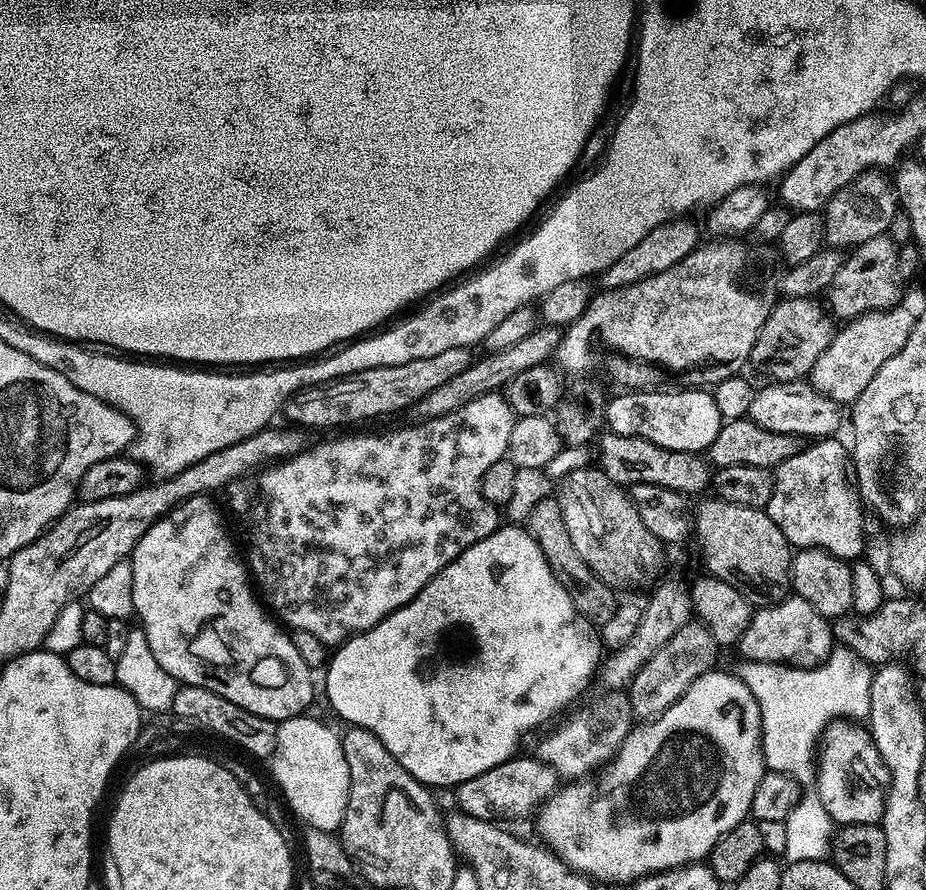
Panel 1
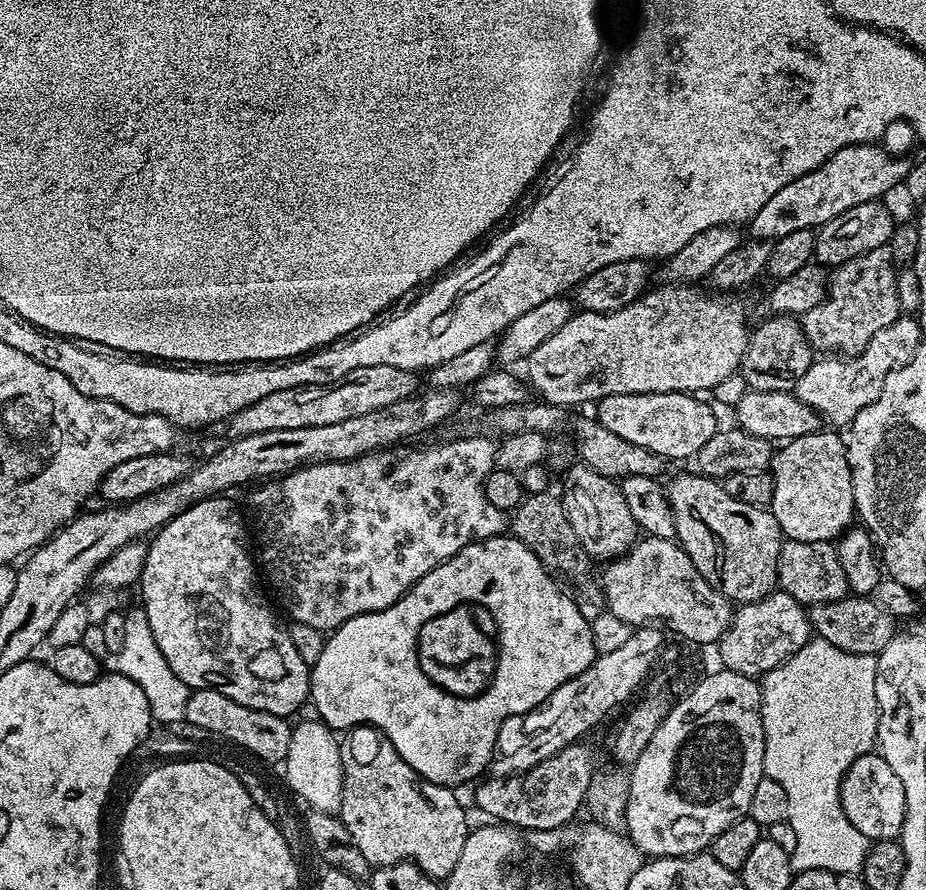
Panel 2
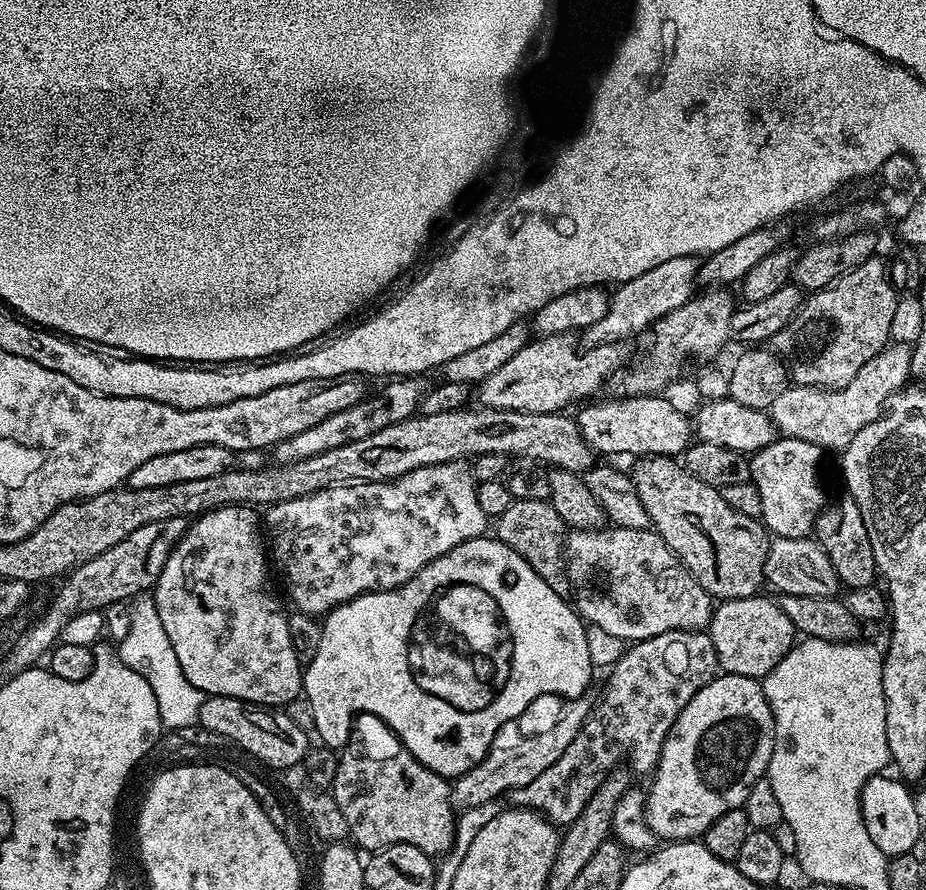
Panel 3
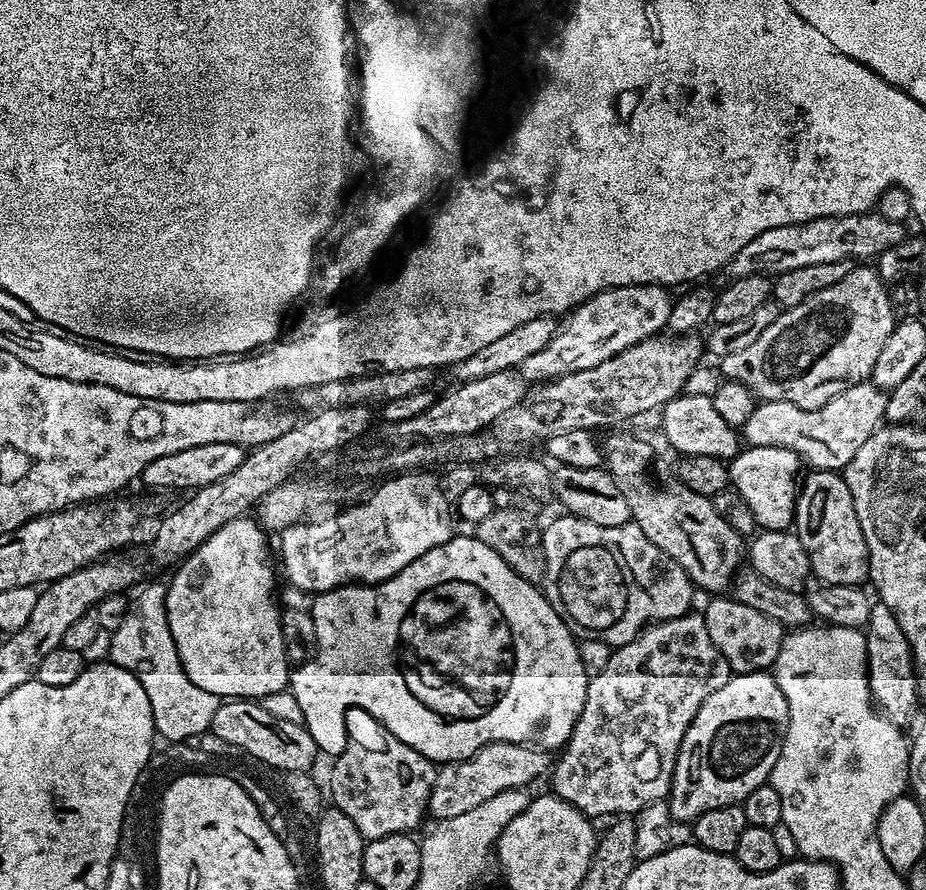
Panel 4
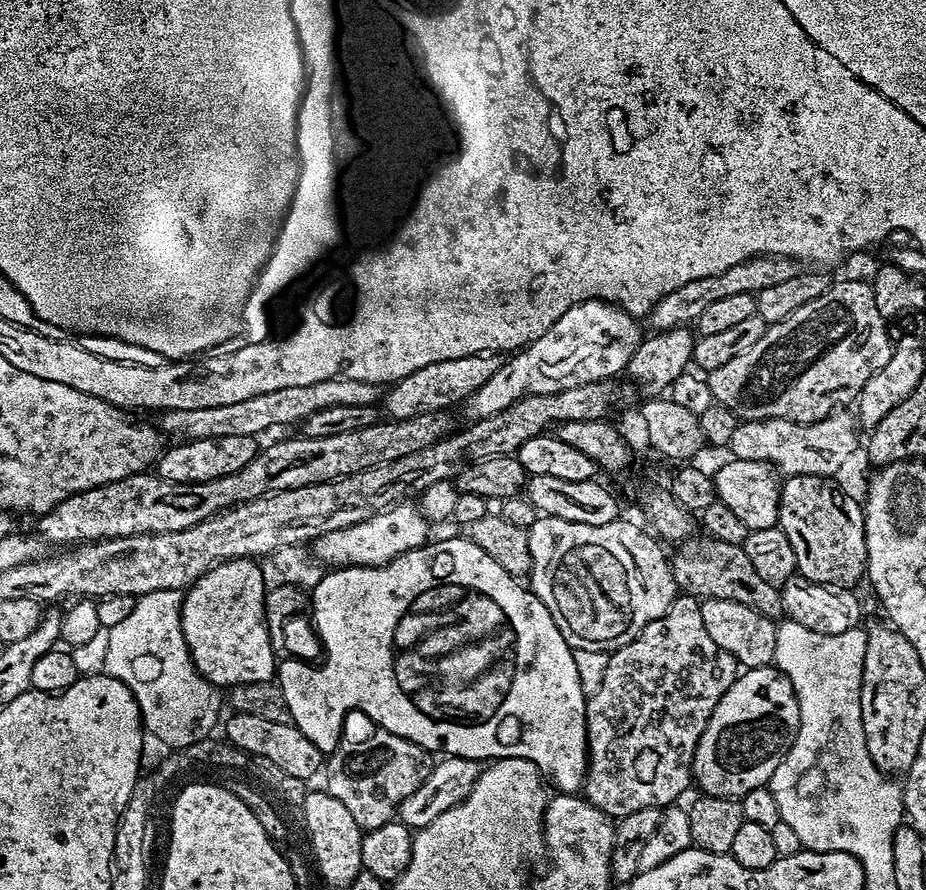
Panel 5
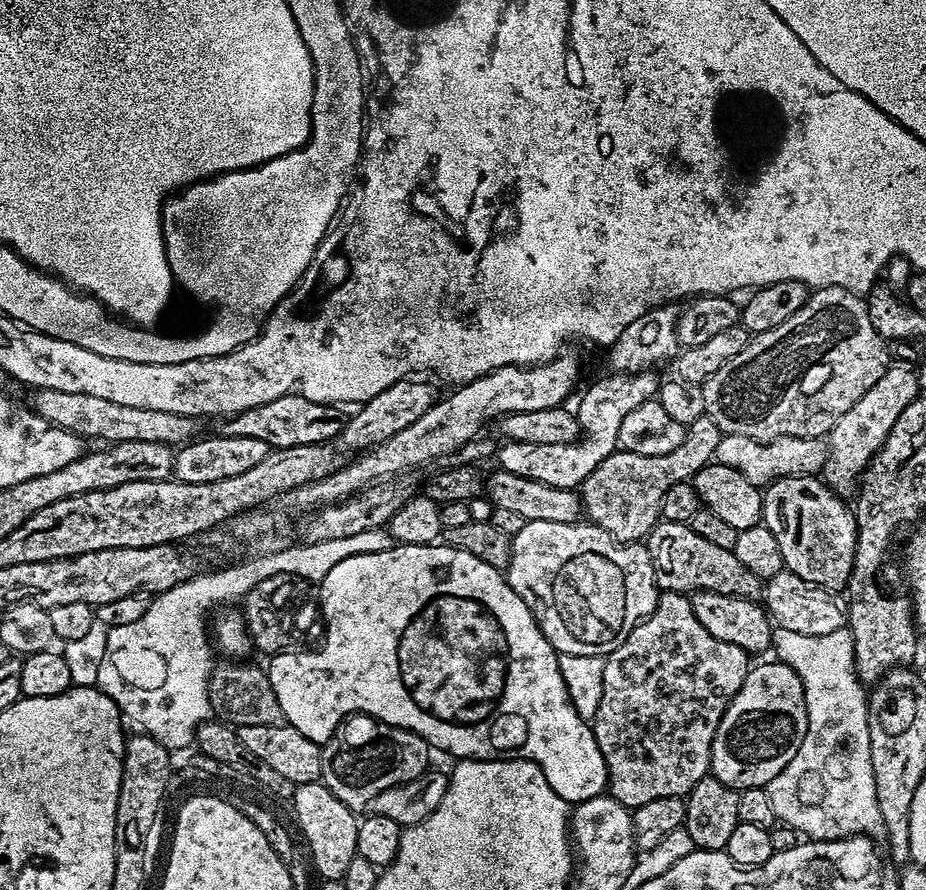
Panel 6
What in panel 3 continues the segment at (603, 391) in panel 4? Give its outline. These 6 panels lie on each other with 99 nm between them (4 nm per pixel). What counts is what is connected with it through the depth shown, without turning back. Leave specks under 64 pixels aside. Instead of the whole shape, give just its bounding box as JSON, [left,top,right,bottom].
[620,286,738,397]

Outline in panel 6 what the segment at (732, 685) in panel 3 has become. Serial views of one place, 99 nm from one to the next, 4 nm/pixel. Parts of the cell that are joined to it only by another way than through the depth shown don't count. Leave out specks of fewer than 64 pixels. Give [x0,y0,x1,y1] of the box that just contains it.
[710,663,810,790]

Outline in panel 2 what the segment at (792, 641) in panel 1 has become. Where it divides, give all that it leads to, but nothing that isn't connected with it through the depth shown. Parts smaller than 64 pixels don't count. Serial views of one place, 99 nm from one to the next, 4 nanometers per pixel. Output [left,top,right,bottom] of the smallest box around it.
[718,590,813,677]

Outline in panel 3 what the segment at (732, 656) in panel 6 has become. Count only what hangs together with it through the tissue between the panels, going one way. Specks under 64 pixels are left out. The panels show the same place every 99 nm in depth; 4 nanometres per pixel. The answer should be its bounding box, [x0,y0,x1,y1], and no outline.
[510,630,718,826]

